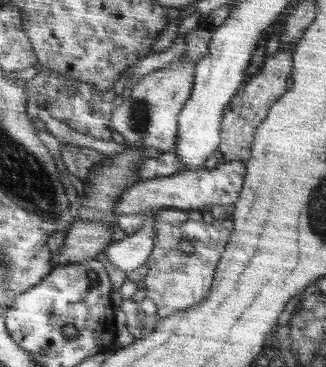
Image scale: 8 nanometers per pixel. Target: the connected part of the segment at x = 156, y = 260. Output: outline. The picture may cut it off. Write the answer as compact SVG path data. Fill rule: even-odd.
M228 218L223 222L214 220L212 224L206 224L203 220L196 222L189 219L187 222L171 226L157 220L155 233L154 250L146 261L149 271L143 281L147 288L146 297L156 304L158 319L164 319L197 305L208 296L213 288L217 262L223 256L225 246L229 244L229 238L233 237L234 223ZM181 240L193 242L195 251L193 253L180 251L178 242Z

